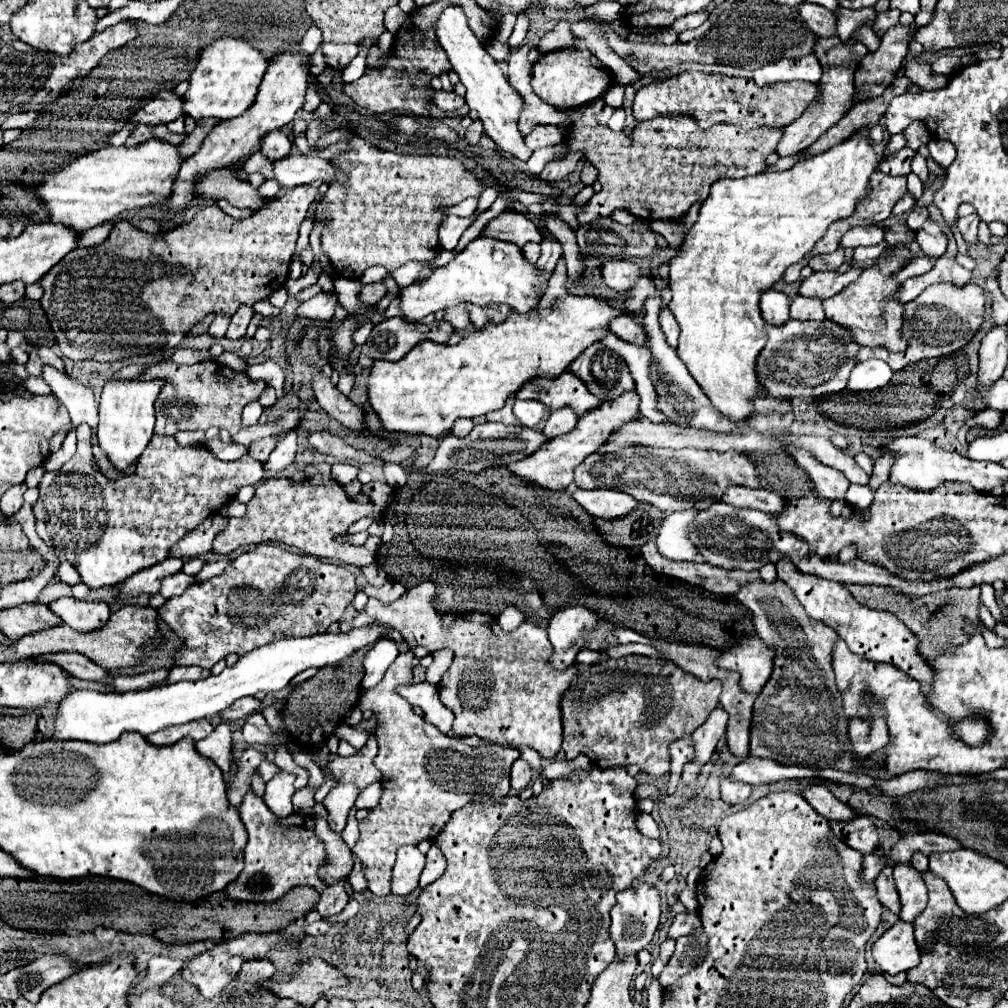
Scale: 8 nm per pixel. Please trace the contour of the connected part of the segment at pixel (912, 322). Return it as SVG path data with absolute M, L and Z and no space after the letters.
M933 284L919 298L905 304L905 316L909 316L909 324L903 328L903 336L909 338L909 348L905 352L889 352L881 346L861 348L857 352L857 362L879 358L897 372L923 358L941 358L963 350L983 326L985 290L977 284L967 284L965 288L957 288L953 284Z

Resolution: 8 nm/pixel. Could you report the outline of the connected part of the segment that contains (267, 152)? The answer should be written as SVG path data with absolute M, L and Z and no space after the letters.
M277 130L277 132L269 132L267 138L263 138L263 148L261 148L261 154L275 162L275 160L283 160L283 156L289 156L291 152L291 142L287 138L287 134L283 130Z

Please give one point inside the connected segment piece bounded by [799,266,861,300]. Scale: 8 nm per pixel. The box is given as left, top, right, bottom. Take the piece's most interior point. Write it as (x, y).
(821, 285)

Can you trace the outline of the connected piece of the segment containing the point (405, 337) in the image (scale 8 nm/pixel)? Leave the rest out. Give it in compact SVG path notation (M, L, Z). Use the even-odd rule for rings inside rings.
M387 318L373 326L373 332L361 350L359 364L369 370L375 360L399 360L423 340L447 344L453 332L455 328L445 320L421 324L403 318Z

